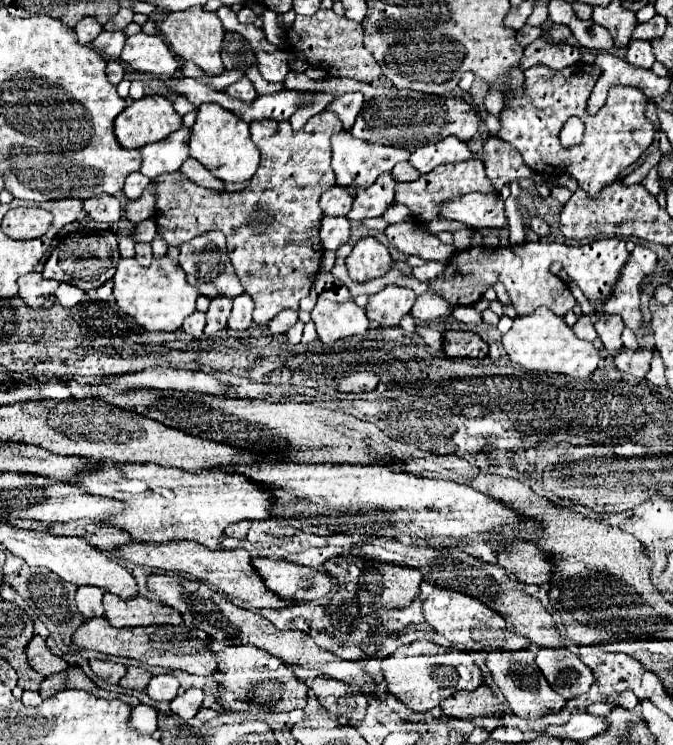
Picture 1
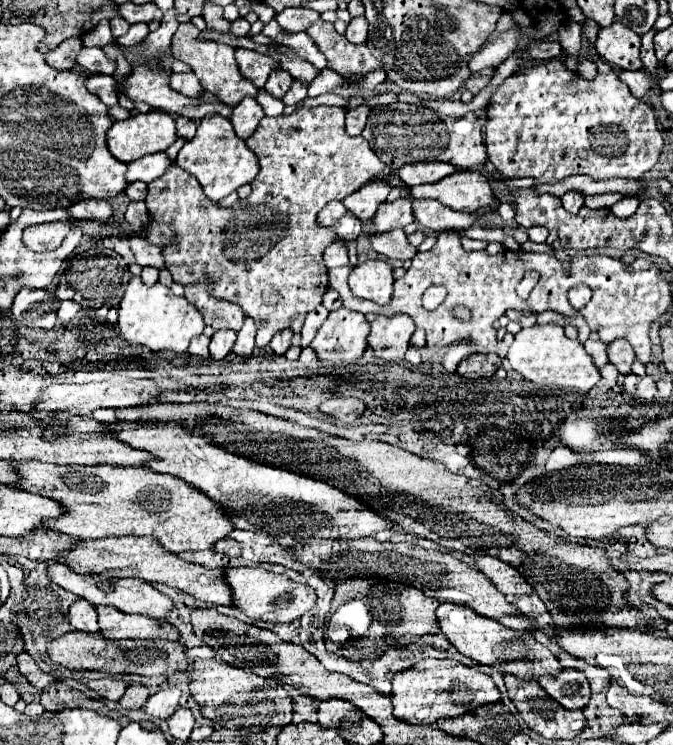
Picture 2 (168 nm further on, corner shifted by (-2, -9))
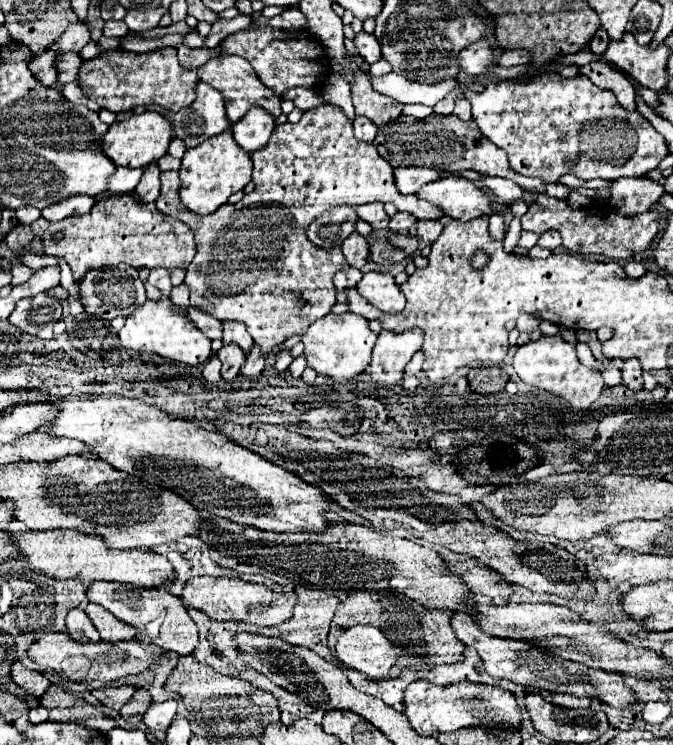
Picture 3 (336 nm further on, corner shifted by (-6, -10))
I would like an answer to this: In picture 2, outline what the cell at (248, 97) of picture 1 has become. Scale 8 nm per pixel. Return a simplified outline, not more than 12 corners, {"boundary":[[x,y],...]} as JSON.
{"boundary":[[243,98],[231,122],[239,138],[249,138],[263,108],[255,98]]}

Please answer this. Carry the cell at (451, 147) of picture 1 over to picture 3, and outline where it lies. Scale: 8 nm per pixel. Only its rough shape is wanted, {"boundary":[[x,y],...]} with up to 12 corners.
{"boundary":[[423,167],[393,171],[397,191],[415,193],[439,179],[439,171]]}

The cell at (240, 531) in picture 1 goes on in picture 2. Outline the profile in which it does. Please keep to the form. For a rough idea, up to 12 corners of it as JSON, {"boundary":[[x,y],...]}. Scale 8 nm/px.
{"boundary":[[225,538],[215,544],[217,552],[229,556],[241,554],[241,544]]}

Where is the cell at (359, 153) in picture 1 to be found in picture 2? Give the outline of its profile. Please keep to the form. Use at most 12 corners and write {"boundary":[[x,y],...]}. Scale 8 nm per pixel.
{"boundary":[[373,178],[343,200],[361,220],[371,220],[387,198],[387,178]]}

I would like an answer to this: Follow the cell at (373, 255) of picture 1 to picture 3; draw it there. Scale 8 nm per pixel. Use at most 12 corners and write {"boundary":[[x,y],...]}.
{"boundary":[[365,273],[357,291],[379,311],[399,313],[405,295],[389,273]]}

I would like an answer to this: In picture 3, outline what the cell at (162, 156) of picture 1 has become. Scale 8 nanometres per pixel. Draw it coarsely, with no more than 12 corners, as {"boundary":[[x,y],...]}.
{"boundary":[[115,167],[109,193],[131,193],[143,169]]}

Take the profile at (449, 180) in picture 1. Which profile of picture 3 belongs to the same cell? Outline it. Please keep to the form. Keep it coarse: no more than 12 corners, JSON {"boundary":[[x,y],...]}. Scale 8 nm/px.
{"boundary":[[465,177],[427,183],[417,197],[459,221],[489,217],[489,197]]}

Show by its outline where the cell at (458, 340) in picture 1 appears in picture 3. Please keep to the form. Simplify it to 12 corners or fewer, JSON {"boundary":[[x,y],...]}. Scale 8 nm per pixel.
{"boundary":[[501,367],[469,369],[469,387],[489,395],[505,389]]}

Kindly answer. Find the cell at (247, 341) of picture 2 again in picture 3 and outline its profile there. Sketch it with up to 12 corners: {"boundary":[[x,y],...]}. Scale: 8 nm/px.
{"boundary":[[253,345],[241,373],[257,379],[265,369],[265,357],[259,345]]}

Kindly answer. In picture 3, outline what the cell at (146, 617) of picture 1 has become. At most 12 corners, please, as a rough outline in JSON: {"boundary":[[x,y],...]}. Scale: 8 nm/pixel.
{"boundary":[[95,603],[83,611],[109,643],[131,641],[137,633]]}

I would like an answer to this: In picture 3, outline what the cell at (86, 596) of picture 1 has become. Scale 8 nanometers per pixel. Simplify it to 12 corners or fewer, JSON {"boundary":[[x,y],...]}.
{"boundary":[[79,607],[69,611],[65,627],[79,643],[99,643],[99,631]]}

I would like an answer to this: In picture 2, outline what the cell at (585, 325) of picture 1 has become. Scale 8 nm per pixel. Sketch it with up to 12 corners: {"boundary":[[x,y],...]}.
{"boundary":[[601,340],[583,346],[597,368],[607,364],[607,346]]}

